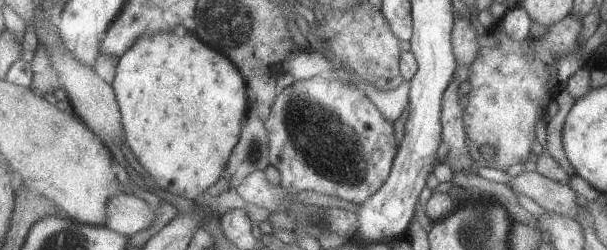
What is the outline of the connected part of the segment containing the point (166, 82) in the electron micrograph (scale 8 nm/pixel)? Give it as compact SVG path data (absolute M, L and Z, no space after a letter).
M194 26L186 27L182 32L149 34L143 36L134 44L134 47L130 47L130 50L122 55L118 63L116 79L112 85L116 93L118 105L120 105L120 111L122 111L122 123L124 123L128 147L136 155L140 165L153 178L154 182L159 185L160 189L194 201L198 195L206 193L214 183L218 183L222 179L222 175L226 171L226 163L228 163L230 155L234 153L234 148L238 145L238 141L240 141L244 119L246 119L248 109L250 109L246 78L228 55L223 55L222 51L218 51L212 45L201 41Z

